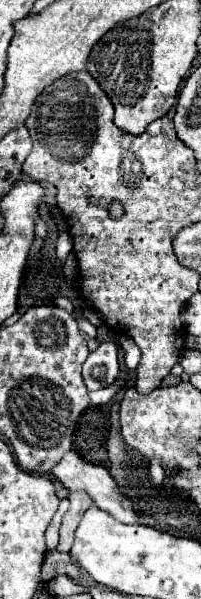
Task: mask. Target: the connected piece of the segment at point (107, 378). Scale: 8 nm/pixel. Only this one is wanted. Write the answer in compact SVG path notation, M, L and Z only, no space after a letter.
M112 341L100 343L96 351L88 355L82 367L82 377L88 391L110 387L118 377L118 347Z

